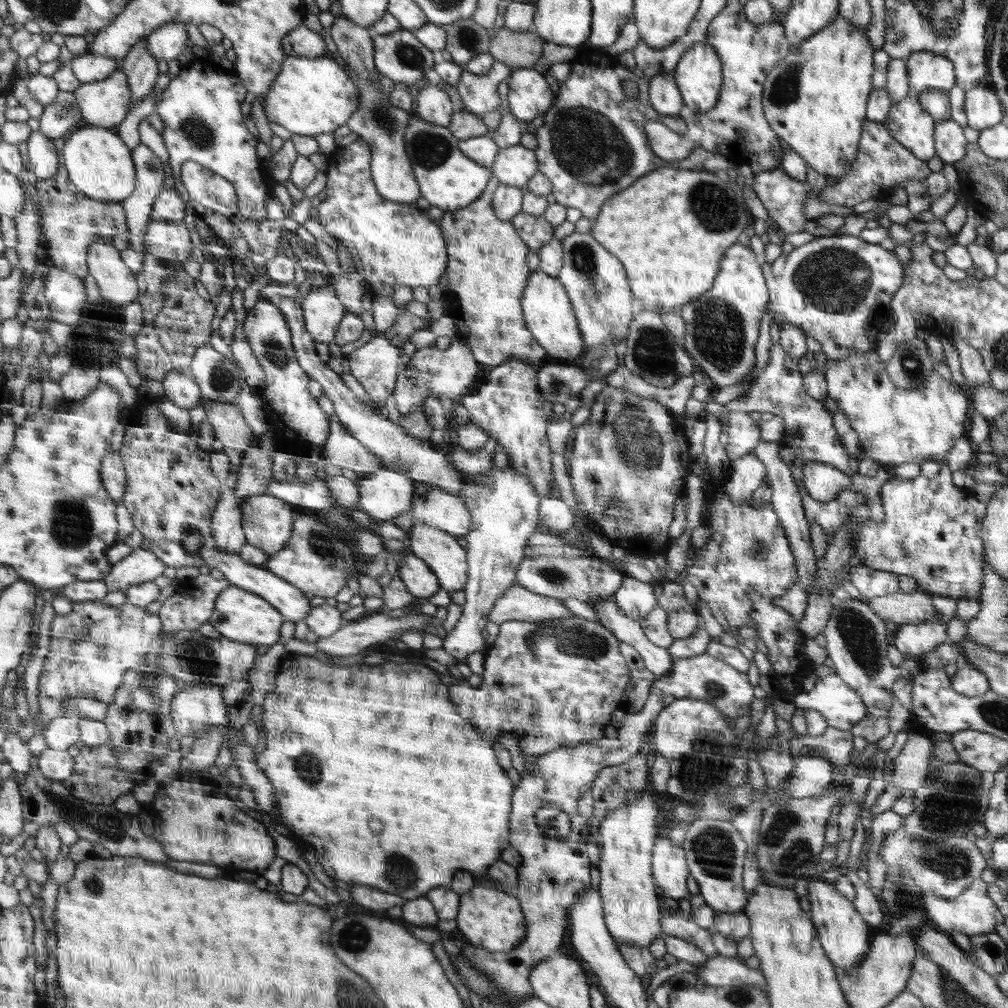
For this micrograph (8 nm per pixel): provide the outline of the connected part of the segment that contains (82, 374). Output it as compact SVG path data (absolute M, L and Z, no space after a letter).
M72 365L58 382L62 395L70 401L80 401L90 395L100 384L99 367Z

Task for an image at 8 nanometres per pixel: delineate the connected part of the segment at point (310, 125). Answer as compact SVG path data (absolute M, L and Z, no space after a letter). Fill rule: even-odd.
M288 55L283 63L283 70L273 82L267 98L263 100L263 110L270 122L284 126L294 134L311 137L332 132L342 125L347 124L354 108L358 106L358 92L354 104L353 80L328 57L307 57Z

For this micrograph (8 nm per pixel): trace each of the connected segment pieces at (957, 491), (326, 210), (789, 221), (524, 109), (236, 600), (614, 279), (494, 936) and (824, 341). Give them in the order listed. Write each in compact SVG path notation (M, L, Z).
M941 467L933 478L919 475L913 480L892 478L881 486L883 514L880 522L871 519L867 505L858 505L850 511L846 523L840 526L852 526L855 550L853 556L862 558L862 565L897 575L911 576L916 580L919 590L942 596L977 599L979 601L983 587L983 564L985 563L985 548L981 539L984 517L986 517L986 502L980 502L974 497L972 488L956 487L952 483L951 470Z
M358 140L352 142L350 145L343 146L337 152L330 157L330 161L327 165L327 179L328 184L326 184L326 199L323 200L318 208L318 221L322 226L324 226L324 230L331 234L331 236L335 236L341 243L342 246L346 246L348 248L348 252L350 256L352 256L355 270L358 271L363 278L363 281L366 284L366 288L370 293L376 293L377 295L382 296L392 296L394 292L394 287L398 285L404 285L409 287L414 286L424 286L424 288L428 289L428 286L434 286L434 284L438 284L440 282L440 276L444 274L444 270L447 270L446 262L448 262L448 254L446 254L446 241L442 240L443 232L440 232L441 228L438 228L434 222L430 222L428 220L428 216L424 214L424 210L420 209L416 202L414 203L406 203L406 206L400 206L400 203L392 202L384 198L378 191L374 182L371 178L371 150L369 144L365 140Z
M781 167L764 170L753 177L752 188L779 229L786 234L804 231L805 204L810 201L809 183L794 180Z
M533 67L514 69L508 78L508 104L518 120L531 121L552 106L554 95L548 79Z
M231 584L216 598L208 622L220 632L222 637L257 647L262 644L272 646L278 643L281 640L280 636L285 635L285 625L288 621L284 618L283 612L263 597Z
M574 231L561 241L563 265L558 280L563 283L575 309L585 348L599 344L615 346L618 340L628 334L634 300L621 260L612 256L612 252L608 252L592 233Z
M472 888L459 896L459 912L455 919L458 930L474 946L482 947L488 952L510 951L527 936L527 922L524 920L522 904L510 893L492 888Z
M833 235L816 237L812 241L794 248L790 253L781 254L772 264L763 264L764 276L767 277L767 285L771 291L771 311L772 318L783 327L786 324L796 325L804 331L806 337L815 338L821 344L821 350L826 354L828 360L842 360L848 358L853 350L857 352L872 352L877 348L878 338L882 335L882 325L893 319L892 299L897 290L903 285L903 266L896 259L894 252L882 248L879 244L863 241L860 237L850 235Z

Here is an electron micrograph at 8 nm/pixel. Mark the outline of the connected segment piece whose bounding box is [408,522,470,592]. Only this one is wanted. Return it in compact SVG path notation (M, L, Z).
M416 522L410 527L408 538L409 552L427 561L444 590L452 592L466 588L470 578L467 550L454 535Z

